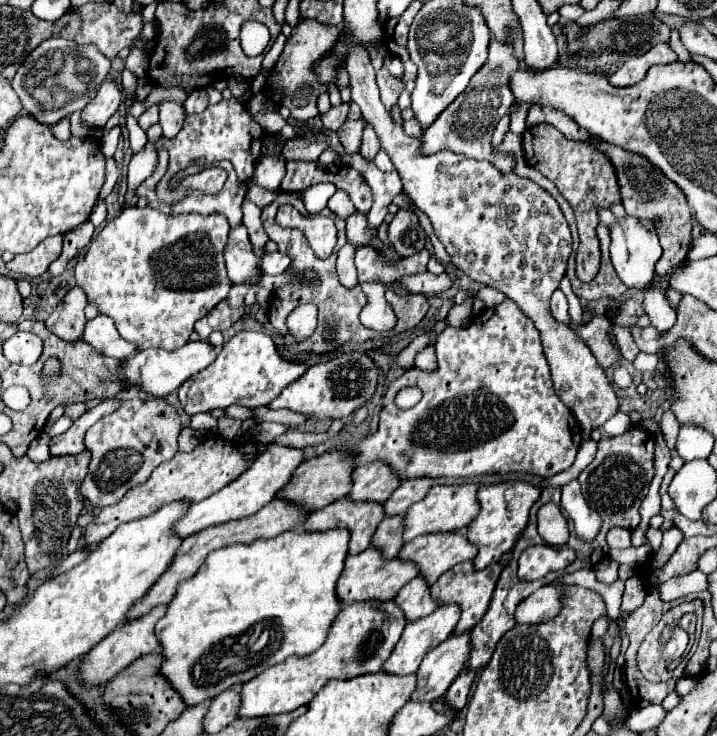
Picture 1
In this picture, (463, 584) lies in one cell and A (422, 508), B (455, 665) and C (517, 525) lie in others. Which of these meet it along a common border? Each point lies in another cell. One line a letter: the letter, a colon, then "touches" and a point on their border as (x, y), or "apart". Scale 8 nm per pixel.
A: apart
B: touches (461, 631)
C: touches (483, 567)

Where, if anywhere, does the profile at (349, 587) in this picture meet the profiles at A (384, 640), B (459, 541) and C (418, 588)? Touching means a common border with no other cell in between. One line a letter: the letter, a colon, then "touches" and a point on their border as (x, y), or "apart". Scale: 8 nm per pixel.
A: touches (368, 599)
B: touches (411, 562)
C: touches (404, 585)

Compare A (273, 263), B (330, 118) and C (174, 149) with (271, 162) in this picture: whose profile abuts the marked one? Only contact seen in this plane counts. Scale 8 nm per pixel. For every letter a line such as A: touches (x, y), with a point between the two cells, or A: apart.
A: apart
B: apart
C: touches (253, 167)

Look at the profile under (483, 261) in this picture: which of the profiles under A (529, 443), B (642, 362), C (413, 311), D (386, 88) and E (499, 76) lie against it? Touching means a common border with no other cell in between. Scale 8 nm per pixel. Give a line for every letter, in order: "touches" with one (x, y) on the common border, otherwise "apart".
A: touches (543, 350)
B: apart
C: apart
D: touches (379, 94)
E: touches (463, 156)

